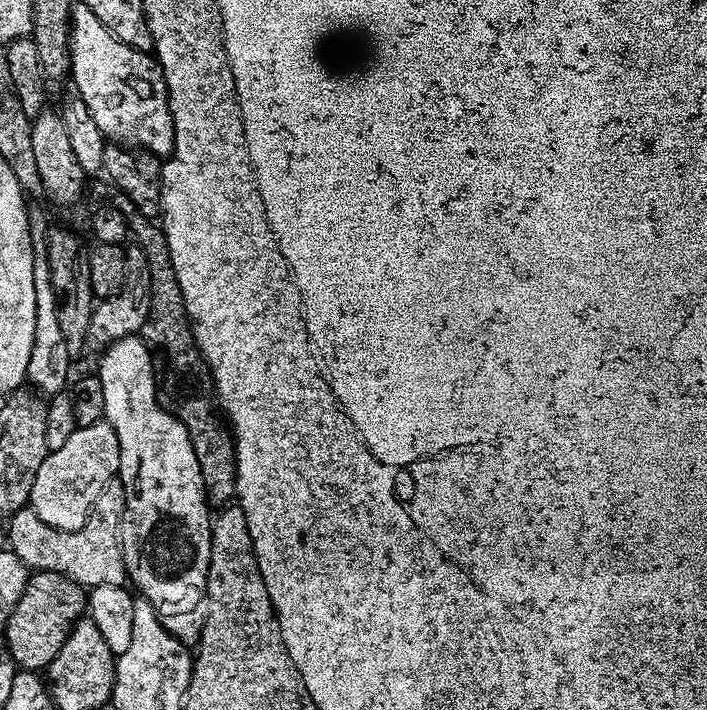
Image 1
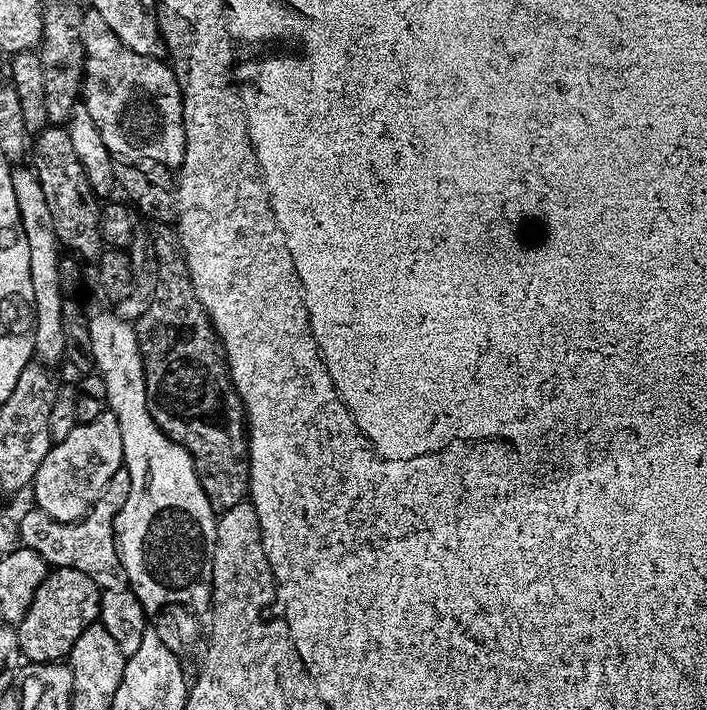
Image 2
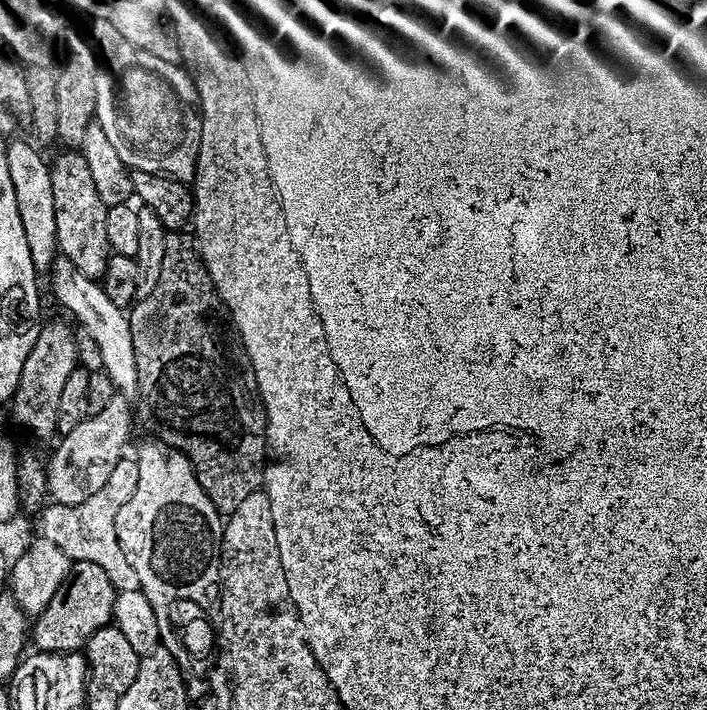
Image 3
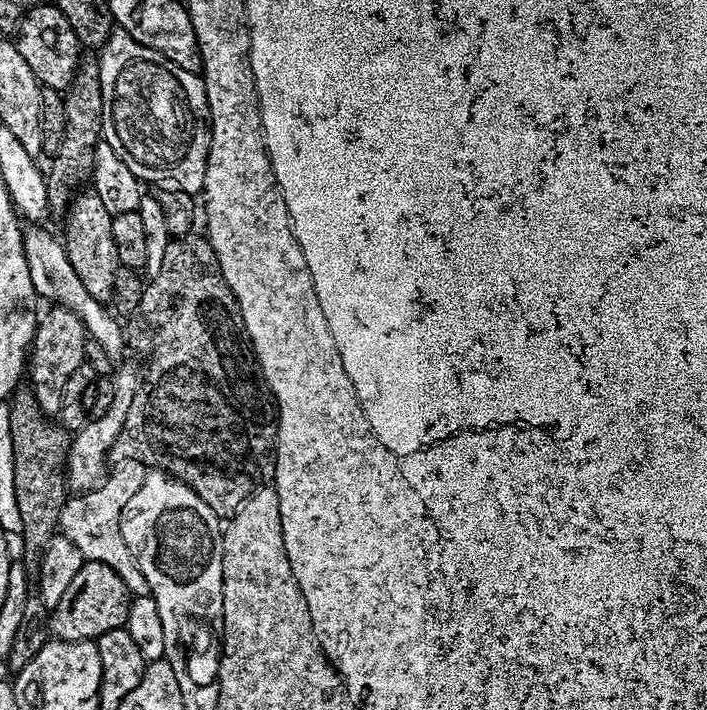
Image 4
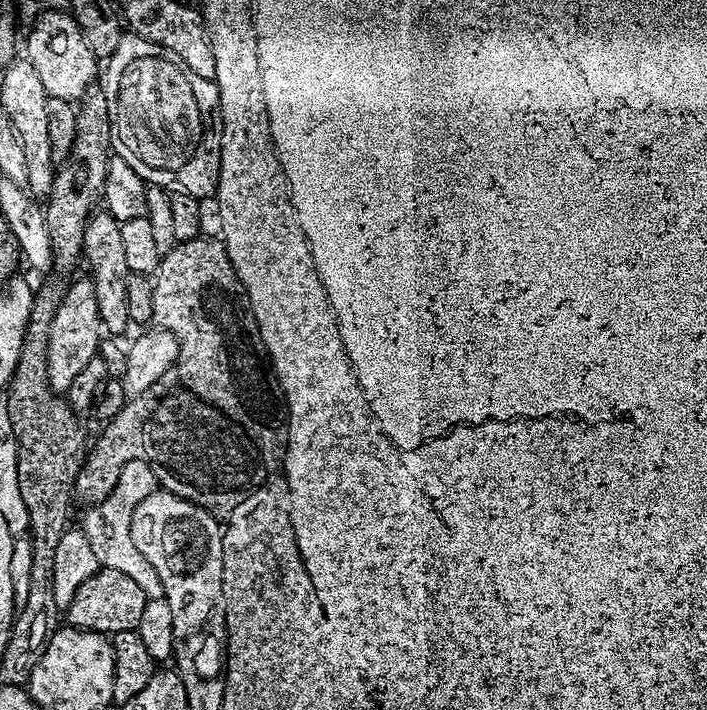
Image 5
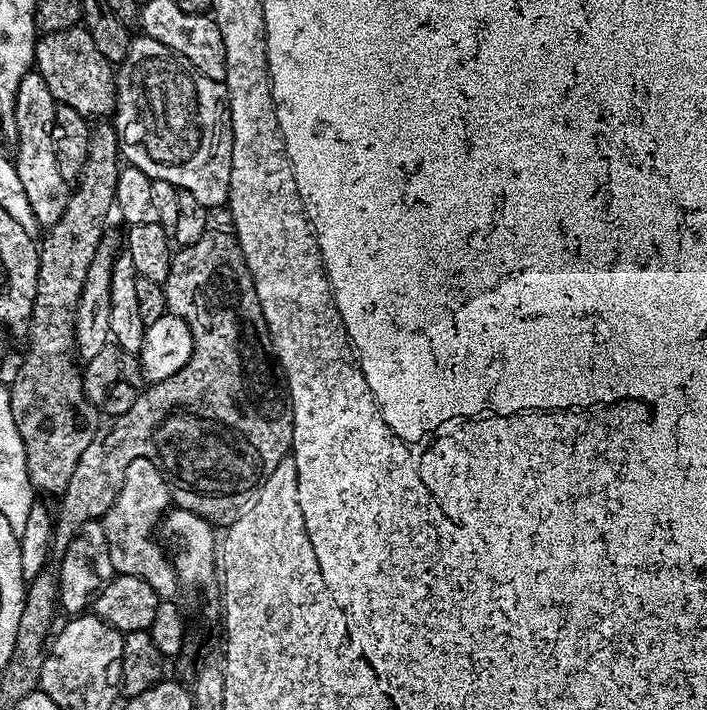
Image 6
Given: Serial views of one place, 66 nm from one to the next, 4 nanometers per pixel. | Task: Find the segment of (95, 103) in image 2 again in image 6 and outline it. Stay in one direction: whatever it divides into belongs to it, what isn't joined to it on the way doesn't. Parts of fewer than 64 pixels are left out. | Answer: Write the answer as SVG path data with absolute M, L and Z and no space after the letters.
M140 34L131 41L129 53L126 54L125 60L118 65L116 87L116 108L118 111L115 113L114 123L123 159L129 165L136 167L140 171L144 171L151 181L161 180L162 182L170 182L177 190L194 194L194 198L198 198L198 202L202 202L210 210L216 210L219 204L220 207L227 205L228 191L230 190L230 170L232 169L232 128L231 114L228 112L228 90L224 87L223 83L219 80L206 78L196 67L191 66L186 58L182 58L178 54L174 54L174 50L162 46L162 42L154 42L154 38Z

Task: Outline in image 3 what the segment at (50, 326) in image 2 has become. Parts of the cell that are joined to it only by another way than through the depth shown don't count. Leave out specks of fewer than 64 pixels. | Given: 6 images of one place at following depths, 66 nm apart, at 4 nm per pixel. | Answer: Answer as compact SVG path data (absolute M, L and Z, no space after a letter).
M20 140L9 143L6 162L10 166L10 182L14 182L14 198L18 198L18 214L22 218L22 230L26 230L26 246L30 246L30 258L37 273L44 274L51 269L58 255L54 222L54 186L50 186L49 161L43 160L35 152L37 149L32 148L27 148Z

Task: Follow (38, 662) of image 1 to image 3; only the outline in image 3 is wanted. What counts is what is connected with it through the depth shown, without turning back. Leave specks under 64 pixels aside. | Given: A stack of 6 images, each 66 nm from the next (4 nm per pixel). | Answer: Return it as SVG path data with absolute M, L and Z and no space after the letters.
M75 561L54 598L50 598L48 605L35 617L30 628L31 643L36 643L35 647L41 652L80 652L93 634L113 623L116 593L116 587L106 578L102 566Z

